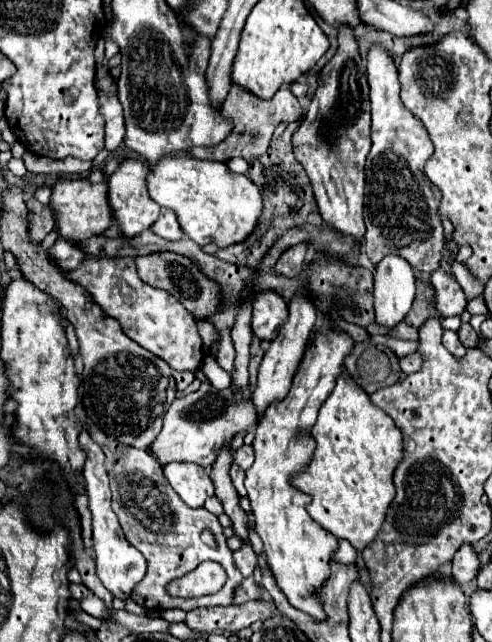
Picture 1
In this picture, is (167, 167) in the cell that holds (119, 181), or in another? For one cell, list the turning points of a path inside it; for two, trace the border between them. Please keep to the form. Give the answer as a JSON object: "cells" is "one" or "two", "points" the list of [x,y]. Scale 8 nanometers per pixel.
{"cells":"two","points":[[151,167],[150,175],[147,175],[147,189],[149,190],[150,196],[162,208]]}

